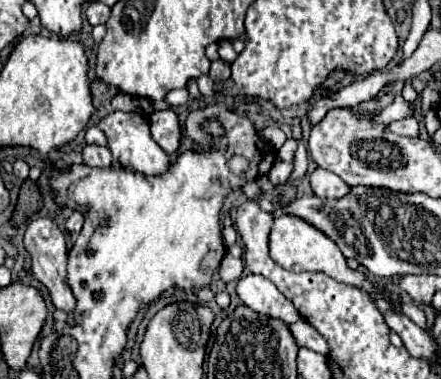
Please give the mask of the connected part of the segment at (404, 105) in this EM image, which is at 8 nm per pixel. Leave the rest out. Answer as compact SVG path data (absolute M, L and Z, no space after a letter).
M395 95L393 103L389 107L385 107L381 113L377 113L375 121L379 123L393 123L393 121L401 121L405 117L413 117L415 109L409 101L403 99L403 95Z

